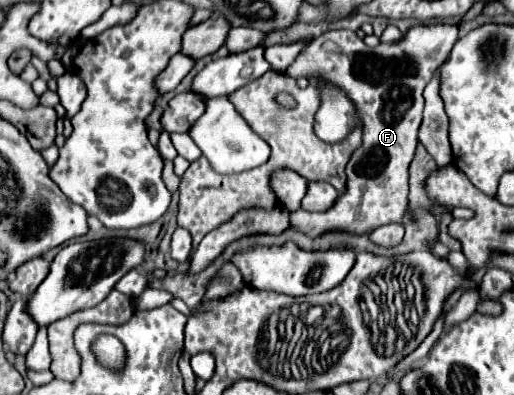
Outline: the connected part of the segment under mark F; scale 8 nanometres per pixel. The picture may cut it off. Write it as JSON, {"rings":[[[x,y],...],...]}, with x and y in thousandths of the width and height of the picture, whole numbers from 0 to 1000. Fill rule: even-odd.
{"rings":[[[850,61],[850,66],[807,66],[792,91],[772,111],[737,111],[733,122],[710,116],[691,81],[679,76],[644,76],[605,101],[601,116],[574,147],[558,172],[558,187],[570,197],[597,197],[605,213],[652,218],[675,238],[687,258],[702,309],[706,309],[706,359],[683,390],[675,410],[675,481],[656,501],[648,527],[632,537],[597,537],[574,532],[562,542],[566,572],[589,587],[601,603],[621,603],[632,587],[683,587],[683,592],[722,592],[730,577],[761,562],[780,562],[796,522],[796,415],[811,375],[811,329],[823,284],[823,223],[839,203],[842,182],[874,147],[877,122],[889,101],[885,61]]]}

